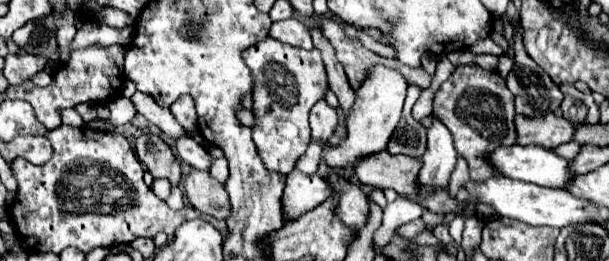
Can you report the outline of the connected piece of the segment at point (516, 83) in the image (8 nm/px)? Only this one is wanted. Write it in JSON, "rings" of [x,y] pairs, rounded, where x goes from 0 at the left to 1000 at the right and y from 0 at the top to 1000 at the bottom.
{"rings":[[[849,88],[842,134],[846,241],[839,280],[833,287],[833,333],[846,364],[846,418],[859,448],[885,448],[908,433],[918,418],[924,387],[924,356],[905,310],[905,295],[865,211],[856,172],[859,111]]]}

